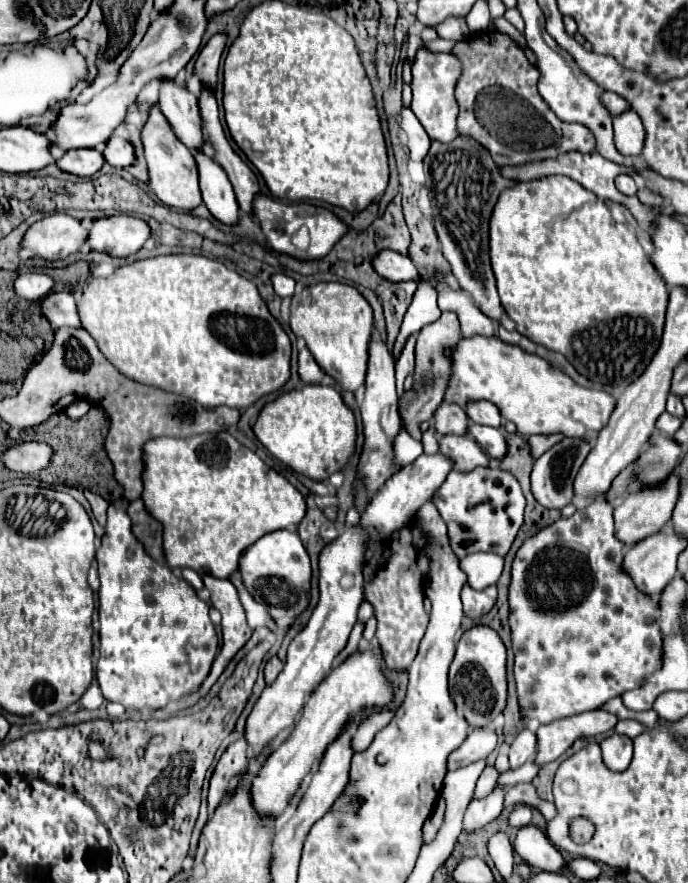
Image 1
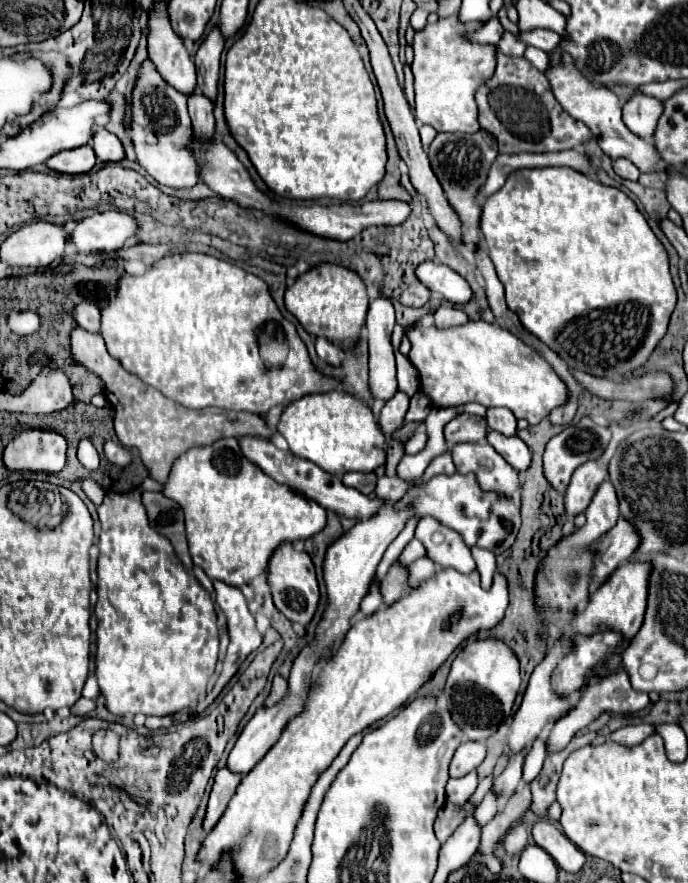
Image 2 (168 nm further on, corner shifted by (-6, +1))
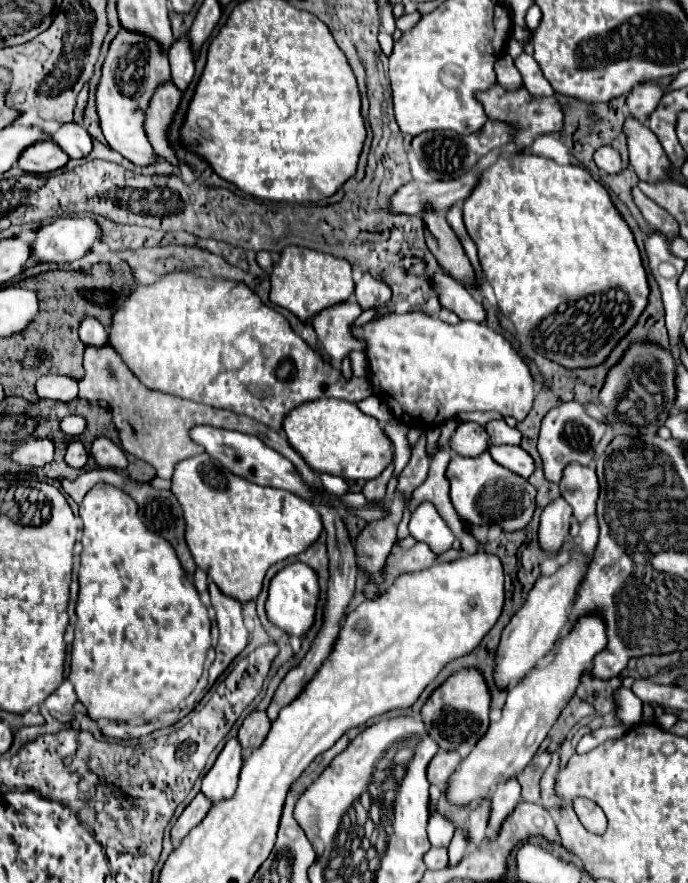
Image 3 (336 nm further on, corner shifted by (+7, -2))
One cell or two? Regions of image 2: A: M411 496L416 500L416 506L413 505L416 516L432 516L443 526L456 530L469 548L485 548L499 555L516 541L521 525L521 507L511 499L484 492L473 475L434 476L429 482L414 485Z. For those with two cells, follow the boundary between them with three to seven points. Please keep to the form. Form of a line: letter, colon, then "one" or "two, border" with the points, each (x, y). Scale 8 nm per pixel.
A: one

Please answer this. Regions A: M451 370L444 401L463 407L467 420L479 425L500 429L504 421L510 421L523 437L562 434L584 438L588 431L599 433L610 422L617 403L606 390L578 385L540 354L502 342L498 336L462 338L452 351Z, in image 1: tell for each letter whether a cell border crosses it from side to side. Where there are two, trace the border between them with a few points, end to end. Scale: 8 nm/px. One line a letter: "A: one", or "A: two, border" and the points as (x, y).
A: two, border (462, 406), (472, 399), (489, 400), (504, 420)

